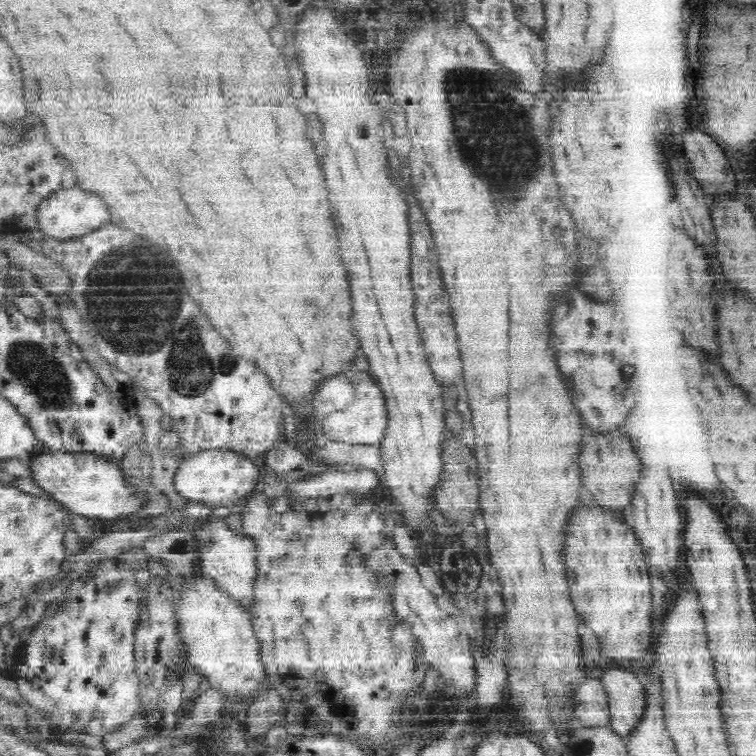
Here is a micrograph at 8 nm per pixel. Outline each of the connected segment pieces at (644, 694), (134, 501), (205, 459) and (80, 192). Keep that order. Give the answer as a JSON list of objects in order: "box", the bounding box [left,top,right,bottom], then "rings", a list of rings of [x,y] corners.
[{"box":[599,667,651,740],"rings":[[[612,667],[599,672],[609,696],[612,722],[609,729],[626,740],[634,738],[644,718],[651,712],[648,685],[636,673]]]},{"box":[30,451,148,520],"rings":[[[45,451],[30,459],[33,476],[38,484],[54,495],[55,500],[88,518],[94,517],[106,520],[118,520],[126,517],[136,517],[146,502],[148,491],[135,488],[129,481],[129,477],[119,466],[118,462],[109,460],[108,456],[97,452],[66,452]]]},{"box":[173,449,262,507],"rings":[[[208,449],[180,461],[173,481],[177,492],[190,502],[204,502],[211,507],[232,507],[248,499],[262,473],[262,467],[252,457],[231,450]]]},{"box":[37,184,110,239],"rings":[[[76,184],[70,188],[54,190],[37,210],[40,229],[44,234],[56,239],[70,239],[79,235],[89,234],[102,225],[110,222],[110,208],[102,196],[84,190]]]}]

